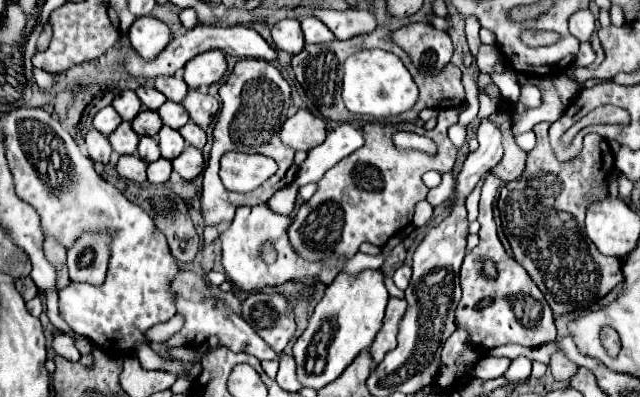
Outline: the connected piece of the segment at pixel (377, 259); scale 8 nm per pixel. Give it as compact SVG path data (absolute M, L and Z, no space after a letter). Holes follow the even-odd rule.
M257 204L257 206L239 206L237 212L235 212L235 218L231 222L231 226L221 234L221 242L223 242L223 268L229 276L229 280L239 286L241 290L245 292L251 292L251 290L257 290L257 288L263 288L263 286L279 286L281 282L293 282L293 280L313 280L323 268L327 266L339 266L339 272L345 272L345 274L359 274L363 270L377 270L381 268L381 264L385 262L385 258L389 256L389 250L383 248L379 256L369 256L369 254L363 254L363 252L357 252L355 256L351 258L343 258L333 254L329 256L327 260L305 260L301 258L291 242L289 242L289 236L287 236L287 228L291 224L291 218L289 216L281 216L277 212L273 212L267 204ZM265 240L271 240L279 252L279 260L273 262L273 264L265 264L261 260L261 254L259 254L259 248Z

